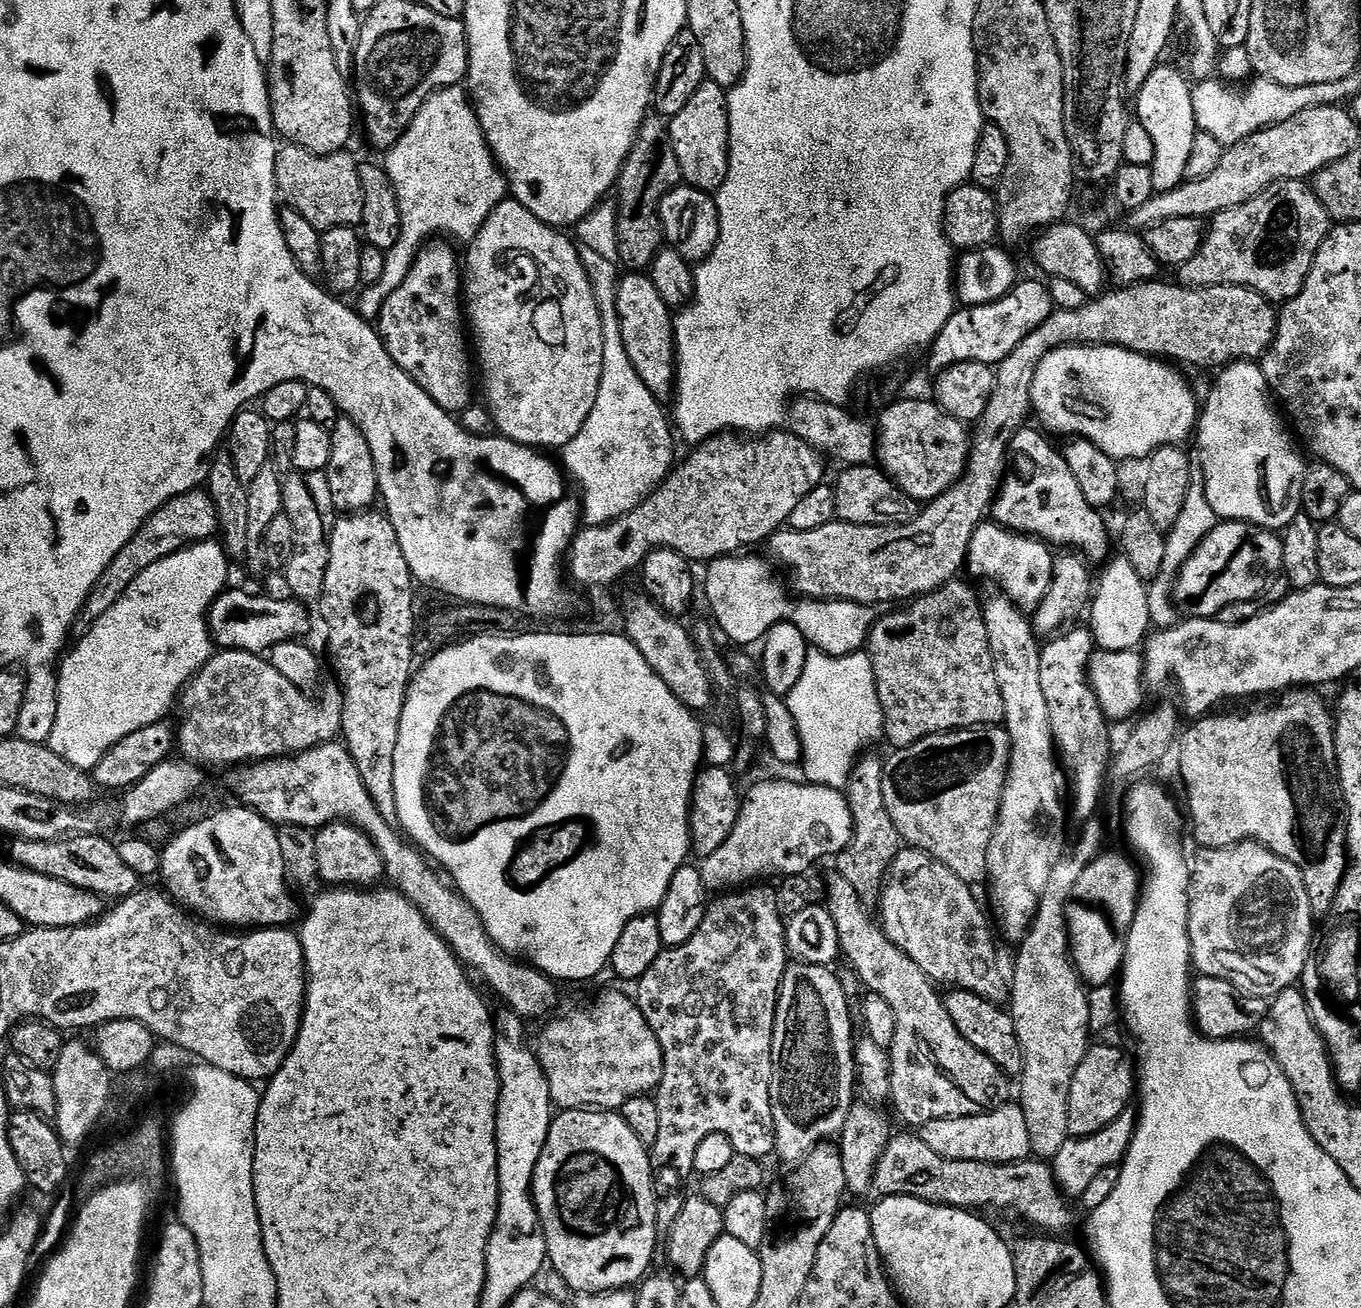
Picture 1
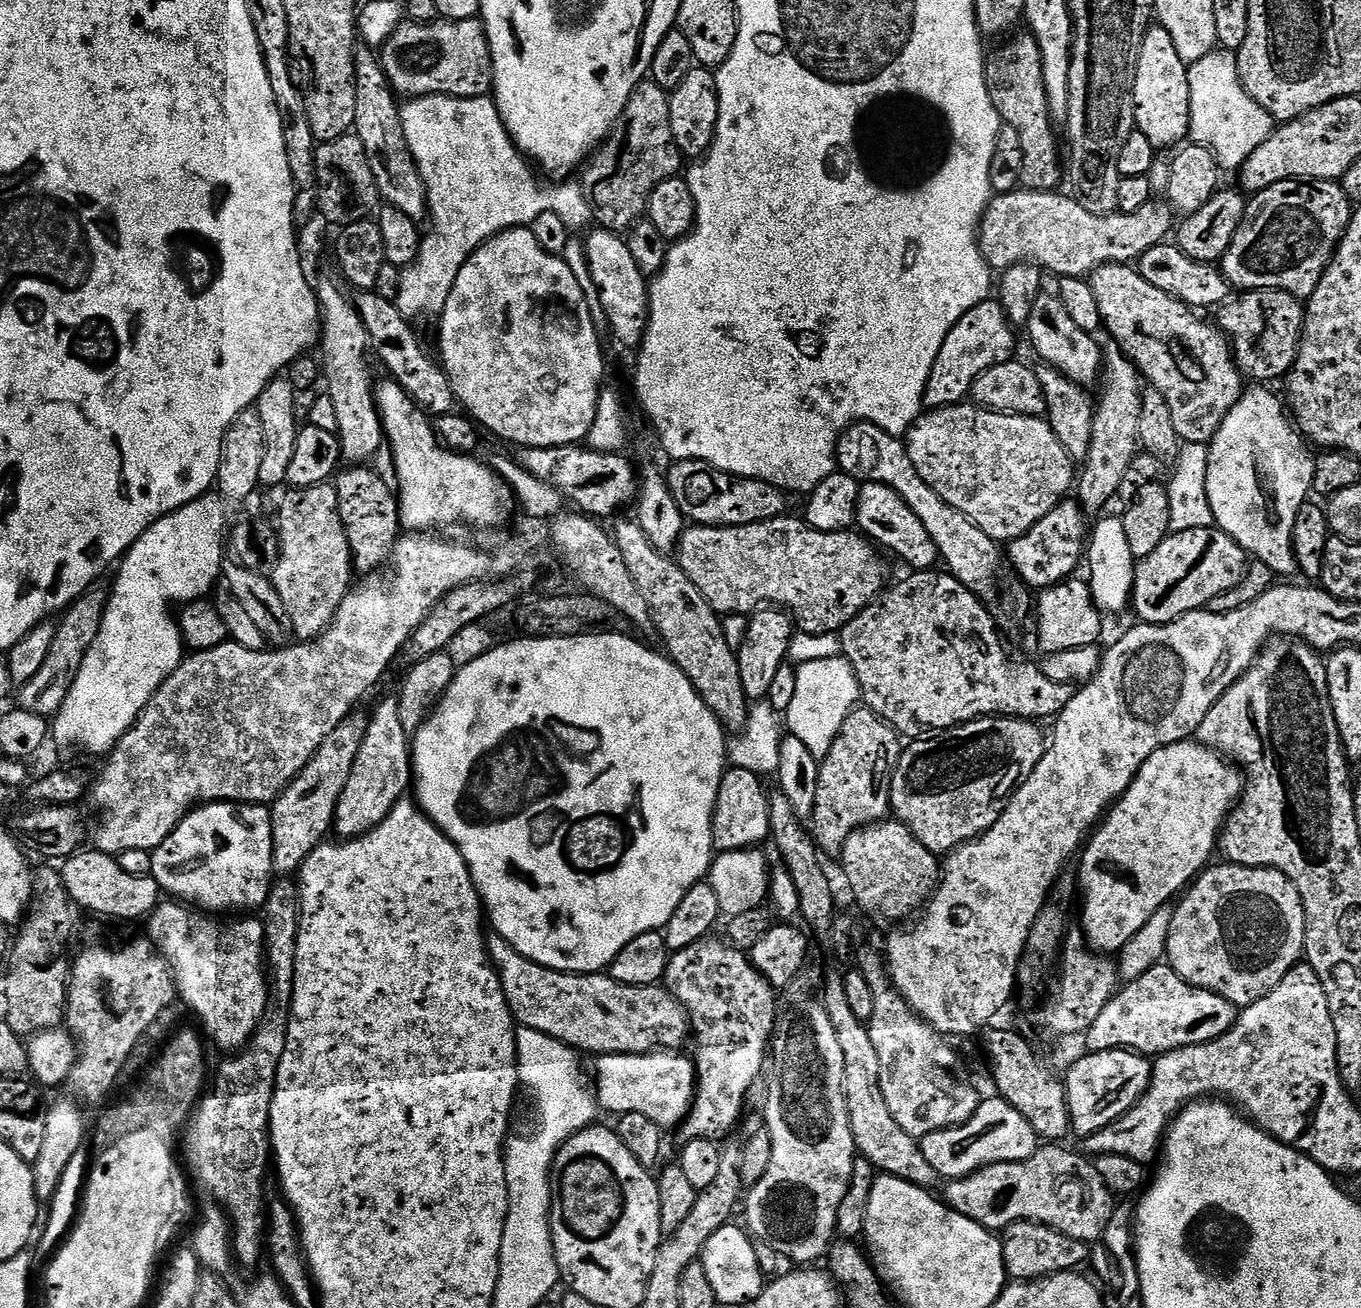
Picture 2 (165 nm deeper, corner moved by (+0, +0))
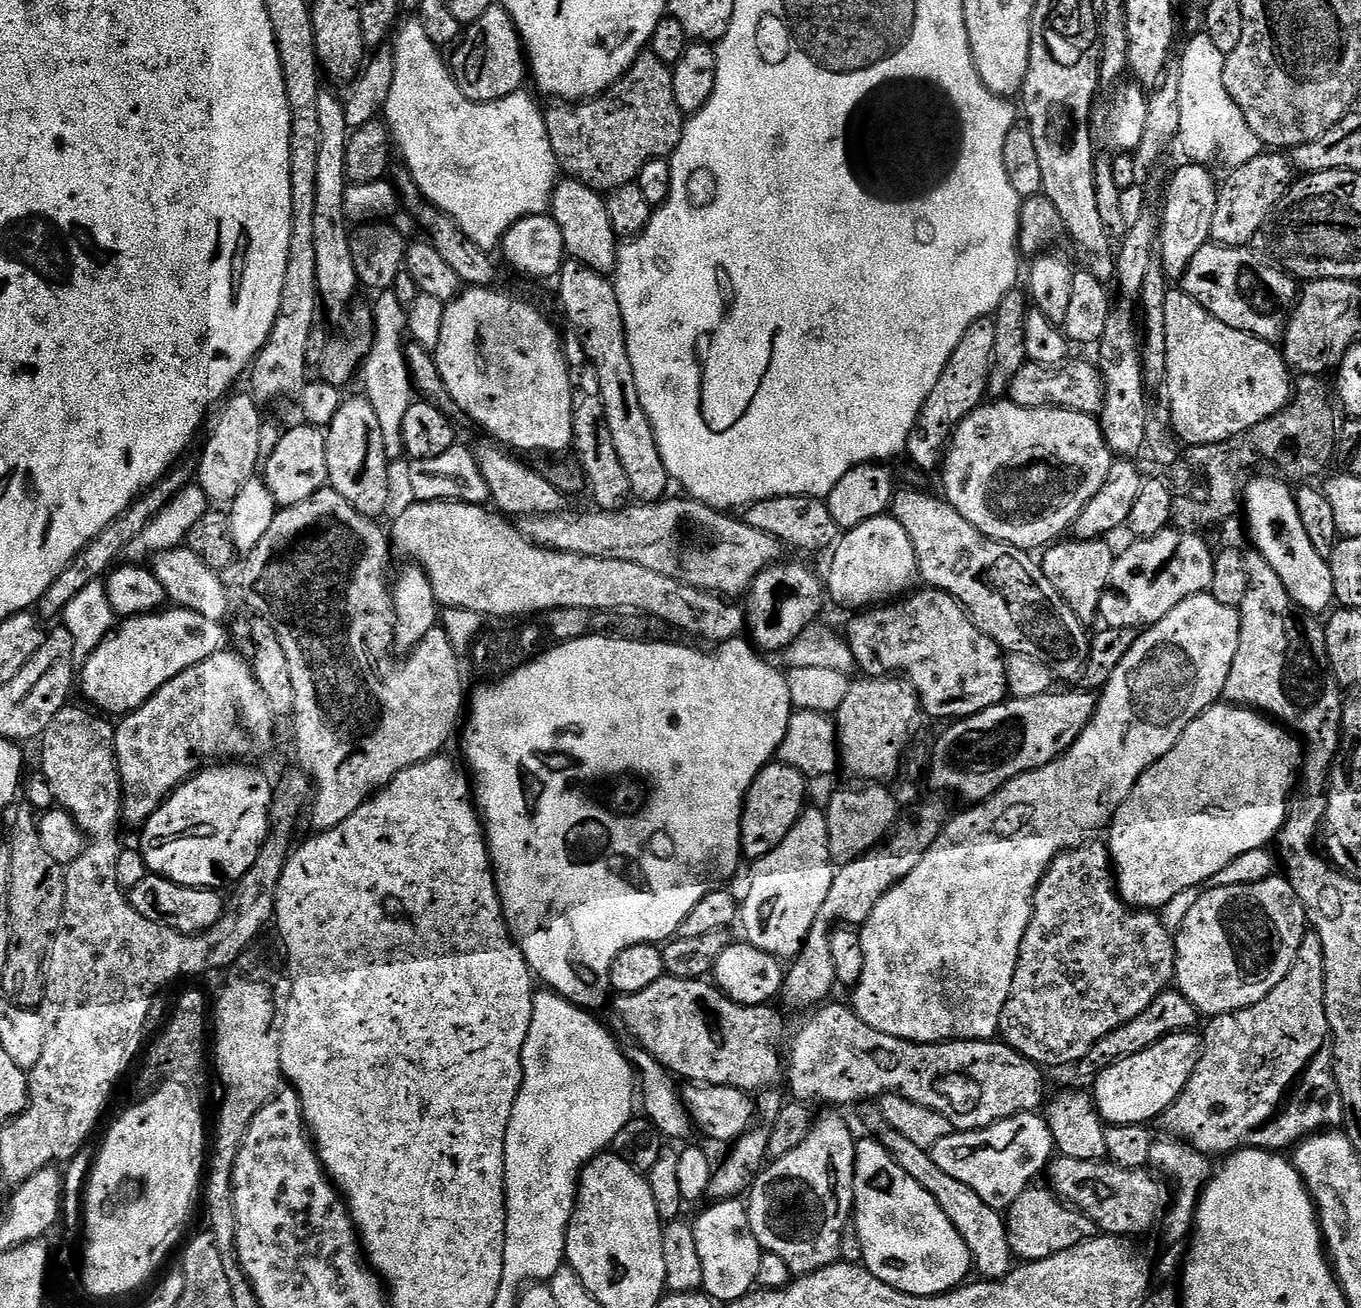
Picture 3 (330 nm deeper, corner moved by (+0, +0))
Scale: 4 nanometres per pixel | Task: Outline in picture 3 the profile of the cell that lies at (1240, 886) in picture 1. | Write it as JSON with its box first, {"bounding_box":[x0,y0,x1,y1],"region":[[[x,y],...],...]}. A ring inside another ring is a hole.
{"bounding_box":[1174,878,1306,1018],"region":[[[1269,878],[1258,884],[1249,884],[1241,888],[1208,888],[1204,890],[1198,902],[1191,907],[1186,918],[1174,932],[1174,943],[1176,946],[1176,971],[1174,973],[1175,987],[1180,987],[1180,992],[1207,1018],[1215,1018],[1225,1016],[1227,1012],[1237,1012],[1243,1008],[1254,1006],[1258,1002],[1262,1002],[1262,998],[1266,998],[1266,994],[1270,994],[1270,990],[1274,990],[1274,986],[1278,986],[1278,982],[1282,982],[1282,978],[1286,978],[1286,974],[1292,969],[1296,962],[1300,939],[1304,936],[1304,928],[1306,932],[1306,917],[1297,901],[1293,899],[1294,893],[1287,879]]]}

